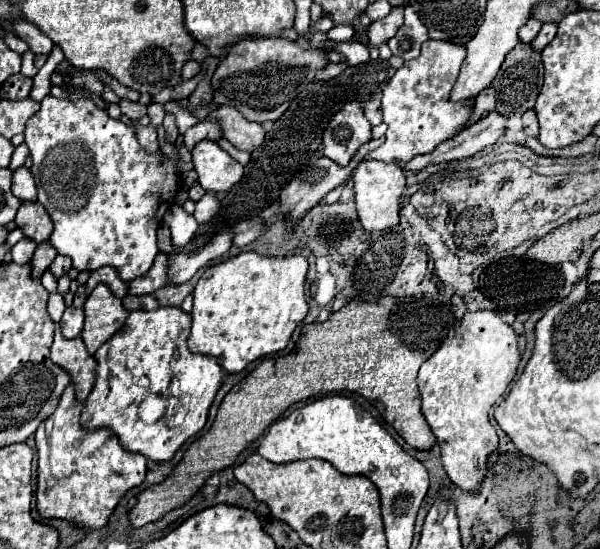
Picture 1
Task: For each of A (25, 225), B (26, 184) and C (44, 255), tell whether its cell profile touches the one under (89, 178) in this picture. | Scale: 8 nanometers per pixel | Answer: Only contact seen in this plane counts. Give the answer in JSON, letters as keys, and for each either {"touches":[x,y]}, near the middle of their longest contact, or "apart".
{"A":{"touches":[49,217]},"B":{"touches":[34,184]},"C":{"touches":[54,247]}}

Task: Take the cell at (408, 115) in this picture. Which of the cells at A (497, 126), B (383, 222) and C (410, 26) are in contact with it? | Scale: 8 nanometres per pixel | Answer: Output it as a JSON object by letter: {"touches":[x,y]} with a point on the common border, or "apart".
{"A":{"touches":[434,149]},"B":{"touches":[380,160]},"C":{"touches":[419,52]}}

